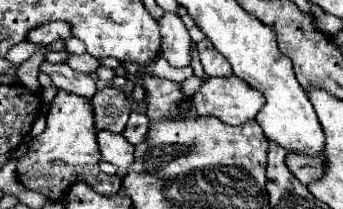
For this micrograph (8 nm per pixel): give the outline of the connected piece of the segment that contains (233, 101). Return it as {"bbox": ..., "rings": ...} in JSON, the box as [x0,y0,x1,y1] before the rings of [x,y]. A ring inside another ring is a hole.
{"bbox":[194,76,264,126],"rings":[[[238,76],[206,78],[194,94],[194,106],[200,116],[214,116],[228,126],[240,126],[256,118],[264,98]]]}

